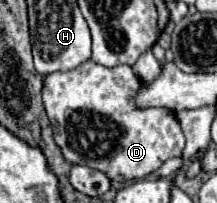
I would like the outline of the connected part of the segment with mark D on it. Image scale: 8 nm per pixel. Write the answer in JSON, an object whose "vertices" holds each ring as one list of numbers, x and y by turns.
{"vertices":[[86,60,68,72,54,72,44,78,44,90,42,90,44,108,52,122,56,144,60,146,68,162,100,170,110,180,132,182,152,174,168,158,182,154,184,134,180,130,176,116,170,110,156,110,156,108,136,110,136,106,132,106,132,94,136,92,136,86,140,86,140,80,134,76,130,66,104,68,92,60]]}

